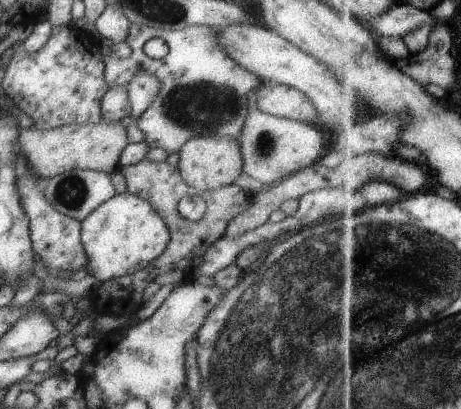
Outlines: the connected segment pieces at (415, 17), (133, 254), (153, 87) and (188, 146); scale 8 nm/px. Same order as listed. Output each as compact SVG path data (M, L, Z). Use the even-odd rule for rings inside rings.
M395 4L393 8L380 19L370 22L369 27L380 36L405 37L422 28L426 23L435 23L436 19L430 10L421 10L412 4Z
M116 194L81 222L81 242L89 261L88 274L102 281L127 278L147 268L168 247L170 232L154 208L138 196Z
M139 69L125 88L131 103L131 116L136 119L154 103L160 93L161 84L156 76Z
M196 136L190 138L180 150L178 169L187 184L207 190L233 185L243 172L243 159L239 141L222 136Z

